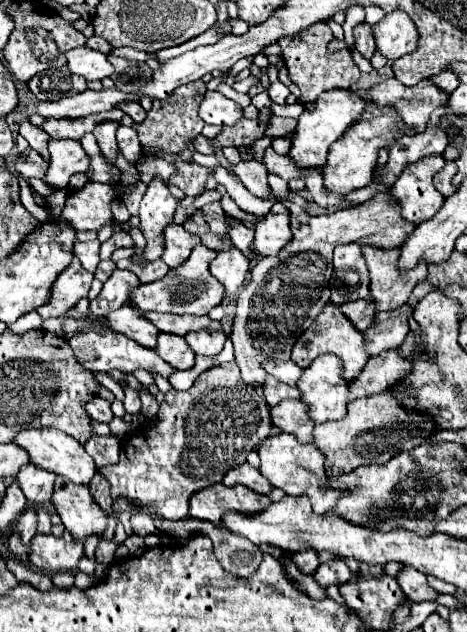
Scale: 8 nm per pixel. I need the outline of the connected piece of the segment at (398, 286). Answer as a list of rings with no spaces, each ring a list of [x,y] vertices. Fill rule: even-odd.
[[[362,246],[362,252],[370,270],[370,292],[372,298],[376,298],[378,312],[394,310],[396,306],[408,302],[414,286],[428,276],[426,262],[420,262],[412,270],[400,270],[400,248],[384,250],[376,246]]]

